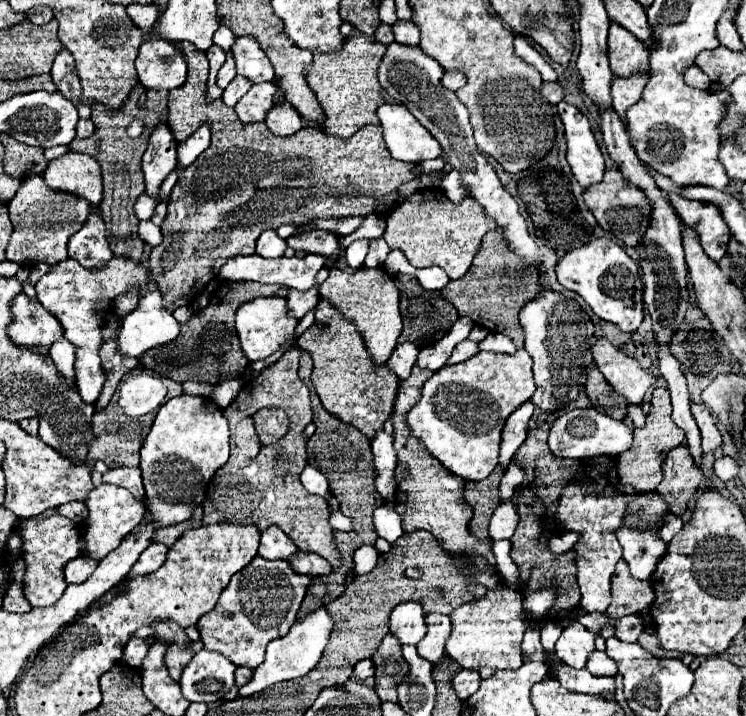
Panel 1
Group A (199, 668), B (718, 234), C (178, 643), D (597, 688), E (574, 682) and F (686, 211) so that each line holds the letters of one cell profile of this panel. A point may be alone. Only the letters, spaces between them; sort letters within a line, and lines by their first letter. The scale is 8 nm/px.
A
B F
C
D E

